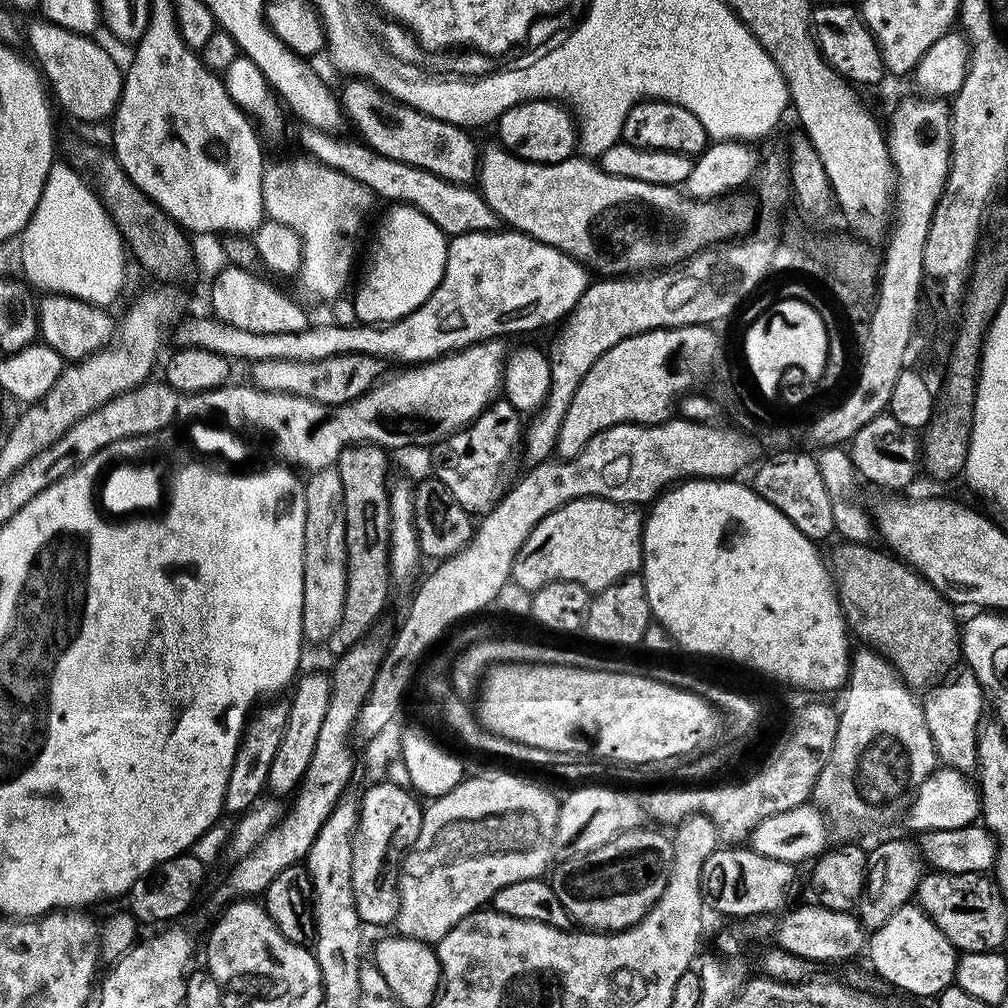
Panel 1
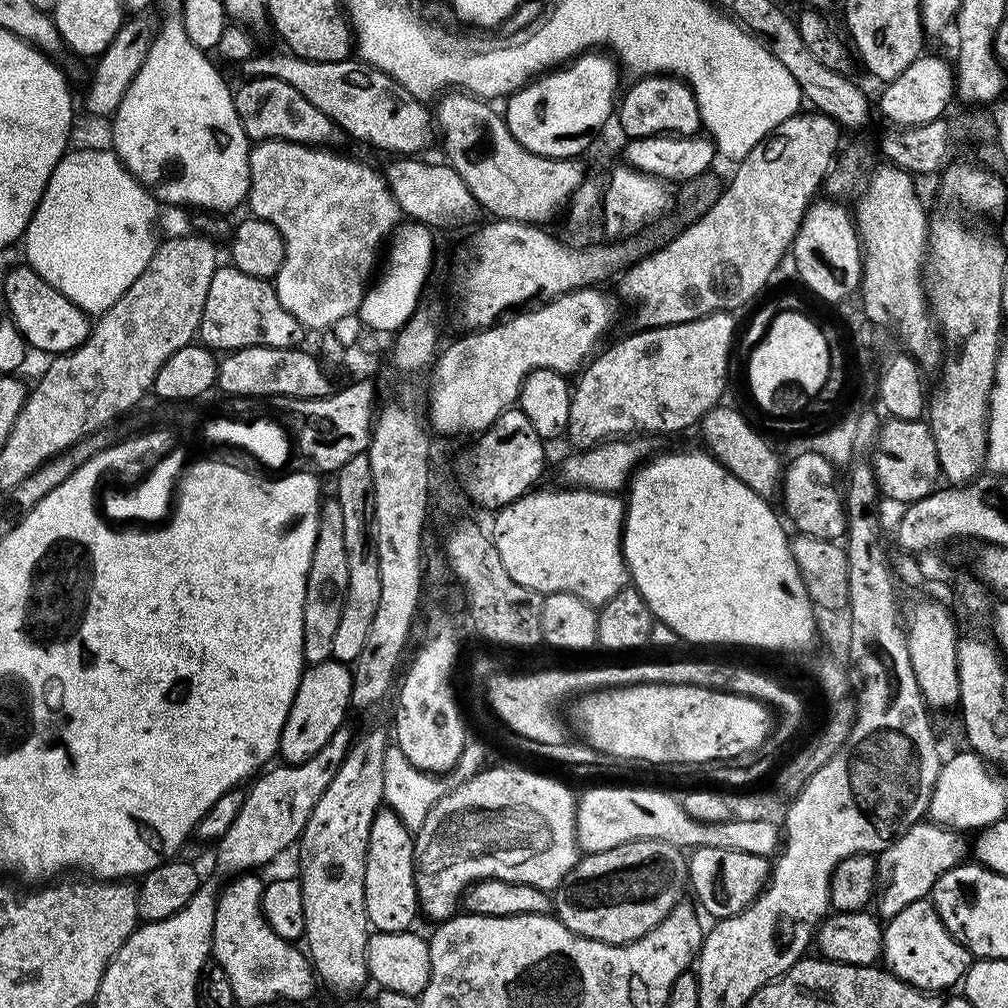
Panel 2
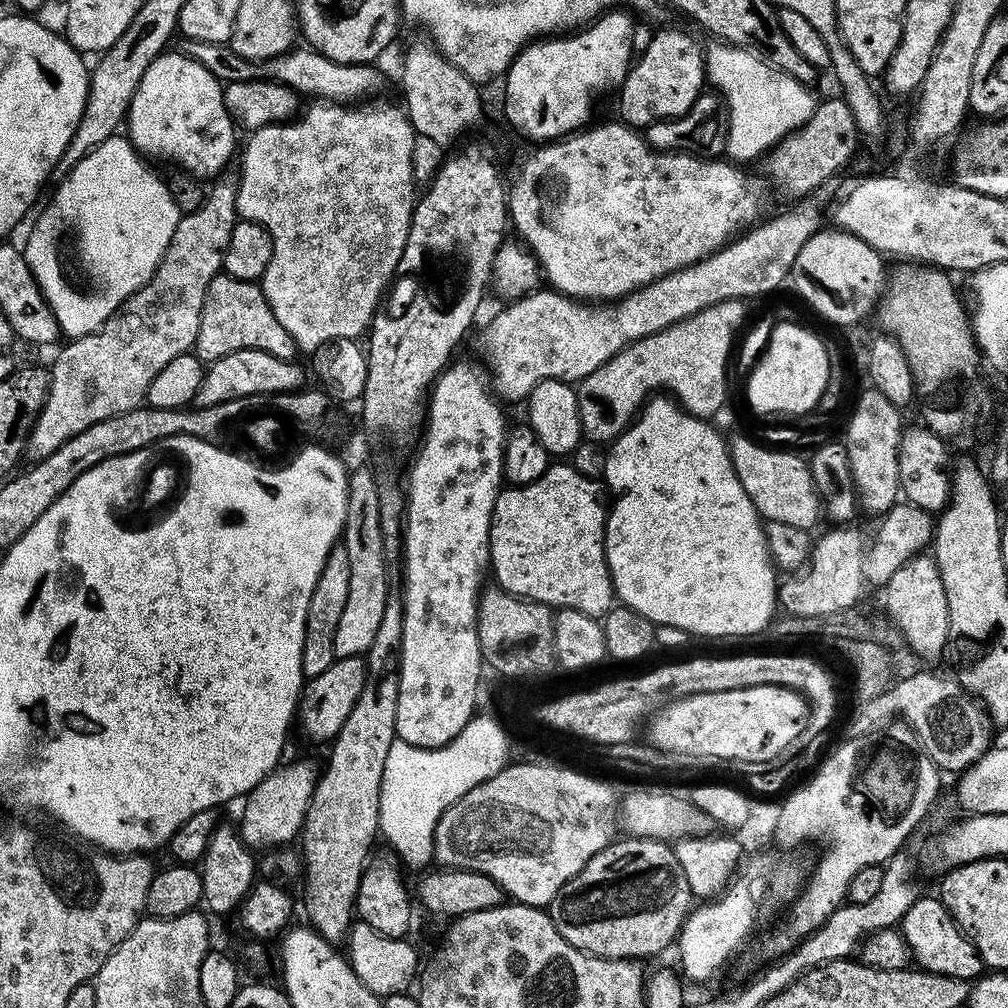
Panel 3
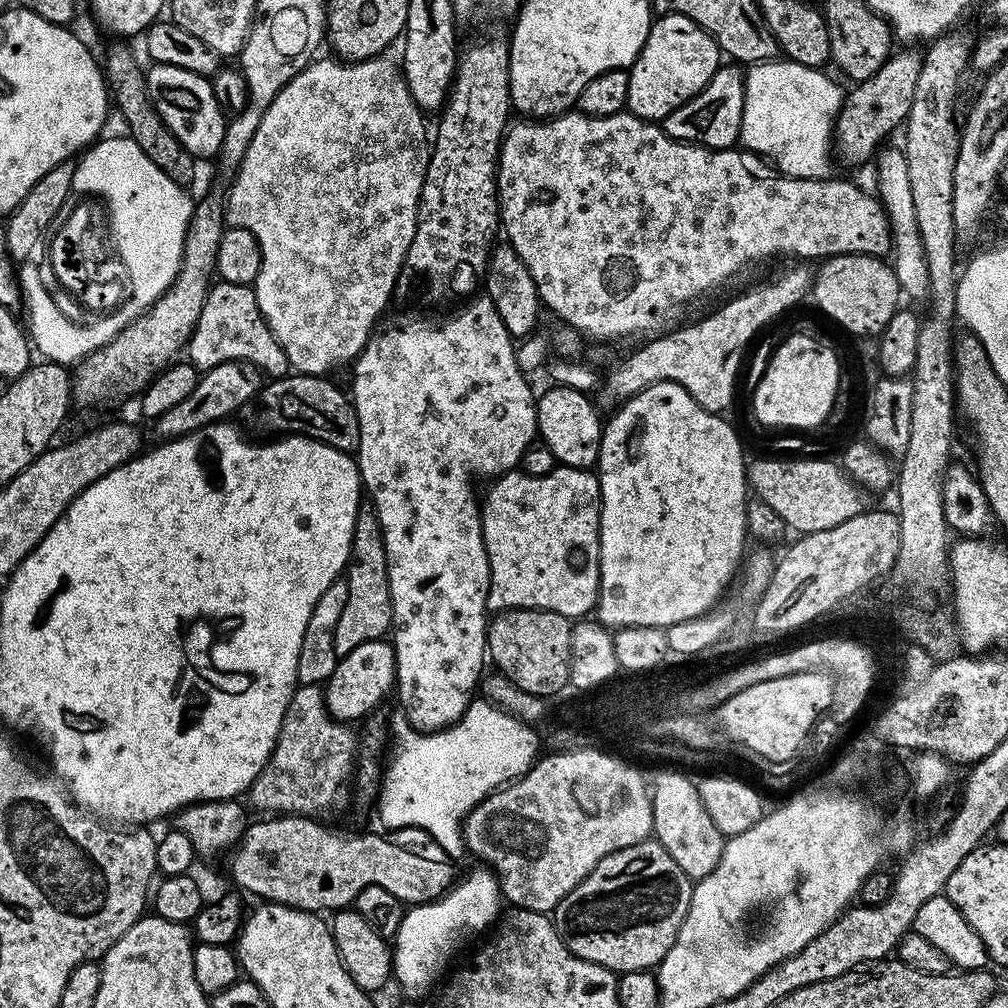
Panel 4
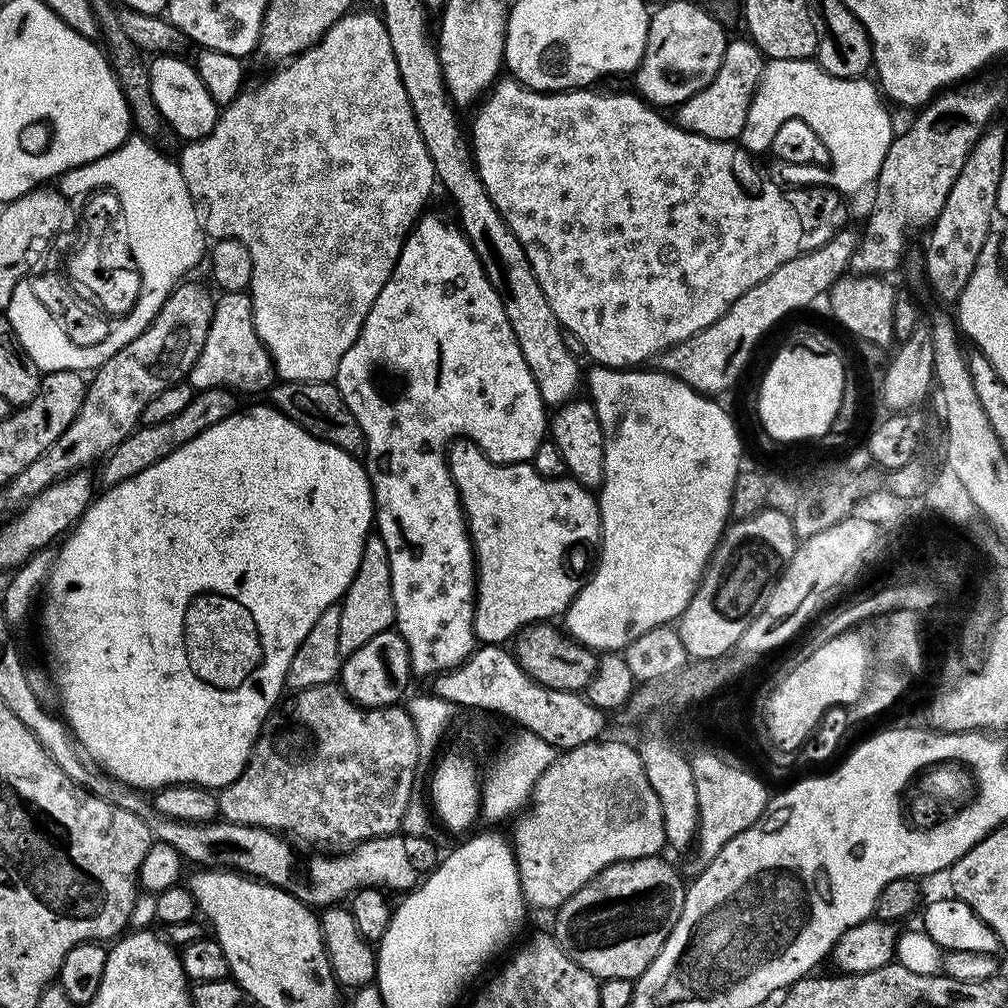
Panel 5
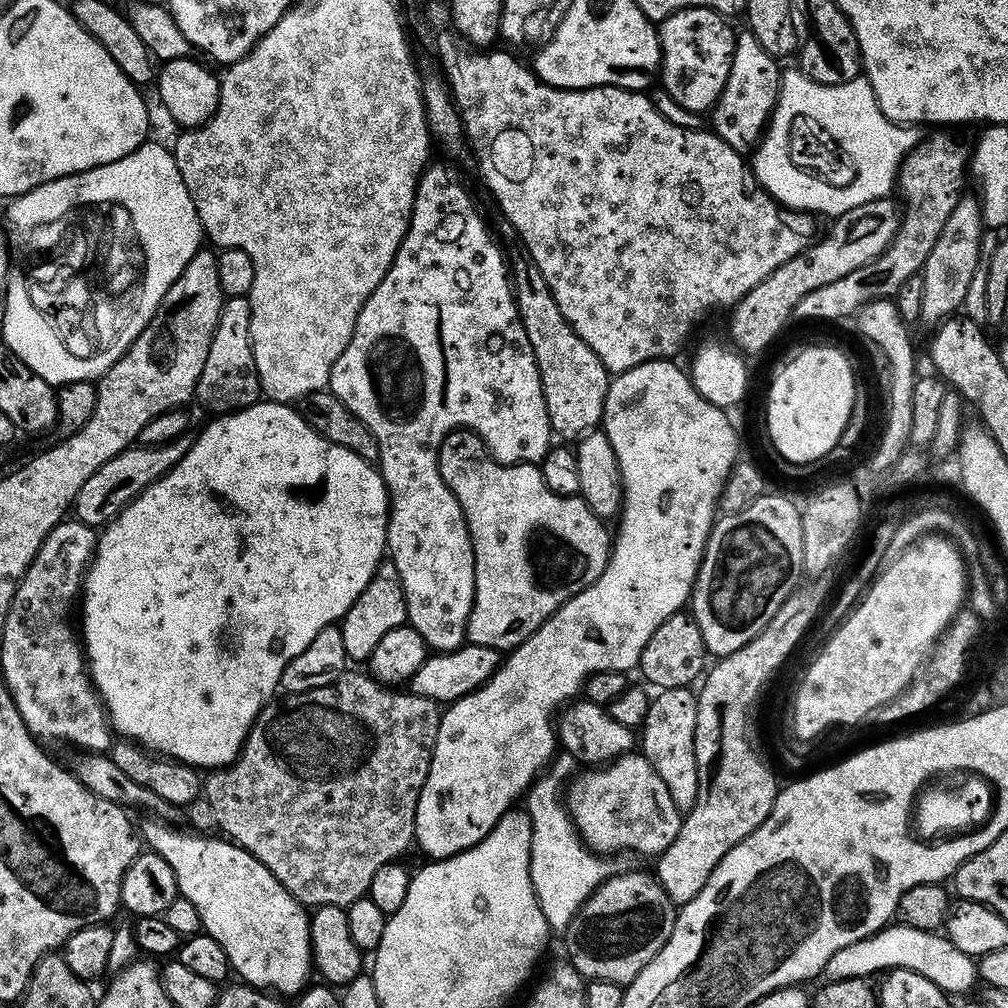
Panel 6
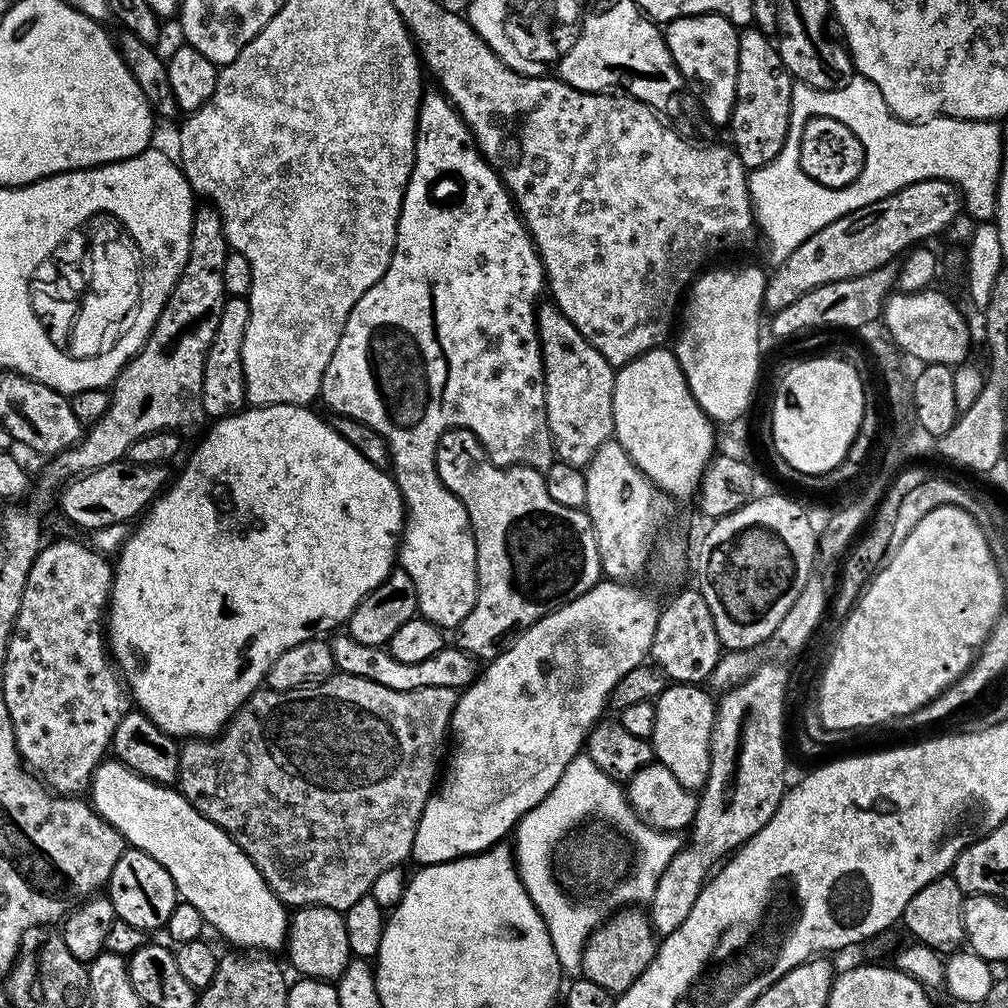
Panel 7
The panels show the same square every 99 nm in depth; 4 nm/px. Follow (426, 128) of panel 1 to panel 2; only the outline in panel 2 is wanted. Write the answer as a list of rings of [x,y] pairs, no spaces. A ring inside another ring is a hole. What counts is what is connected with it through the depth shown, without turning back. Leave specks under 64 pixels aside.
[[[287,51],[276,52],[273,56],[254,54],[249,60],[239,61],[241,77],[282,78],[290,82],[302,98],[307,98],[336,123],[345,137],[353,136],[364,144],[373,144],[388,154],[399,154],[408,158],[420,154],[424,144],[434,136],[434,118],[423,99],[410,90],[406,90],[390,74],[378,70],[359,58],[347,58],[342,61],[312,61],[289,54]]]

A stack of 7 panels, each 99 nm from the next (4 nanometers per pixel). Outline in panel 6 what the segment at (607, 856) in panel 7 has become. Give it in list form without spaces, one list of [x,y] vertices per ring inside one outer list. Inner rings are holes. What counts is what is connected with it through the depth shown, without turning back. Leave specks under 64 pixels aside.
[[[561,751],[549,763],[546,771],[532,782],[526,793],[532,814],[532,857],[530,858],[530,874],[536,896],[542,906],[542,914],[546,914],[549,929],[567,929],[574,914],[590,898],[590,894],[602,881],[610,875],[607,859],[593,852],[583,840],[568,814],[562,789],[566,781],[577,771],[578,762],[569,752]]]

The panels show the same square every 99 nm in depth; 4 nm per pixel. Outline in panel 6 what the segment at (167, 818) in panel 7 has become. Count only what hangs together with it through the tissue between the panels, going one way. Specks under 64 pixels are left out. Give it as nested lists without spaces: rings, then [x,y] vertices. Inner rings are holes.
[[[155,818],[145,819],[143,828],[142,824],[142,840],[151,851],[161,855],[162,858],[170,864],[170,869],[174,872],[174,878],[177,880],[179,895],[185,896],[190,902],[194,902],[194,910],[198,910],[200,915],[200,927],[209,936],[213,936],[218,942],[218,946],[222,946],[222,950],[226,950],[226,958],[228,959],[229,969],[233,973],[236,972],[241,981],[245,984],[251,984],[254,988],[262,988],[273,994],[279,994],[284,998],[295,998],[309,987],[310,980],[308,975],[313,975],[314,965],[312,963],[312,943],[310,942],[310,912],[305,905],[300,904],[293,898],[288,891],[282,886],[282,882],[278,882],[278,878],[274,878],[274,874],[270,874],[270,870],[266,870],[266,866],[262,866],[262,862],[258,862],[258,858],[254,858],[244,848],[239,848],[237,844],[232,843],[227,838],[216,836],[195,836],[192,832],[179,832],[176,826],[163,820]]]

